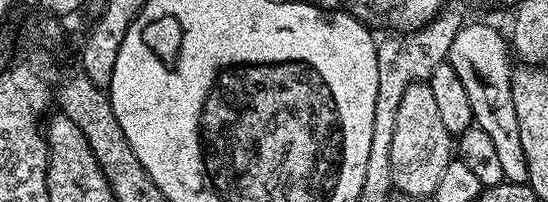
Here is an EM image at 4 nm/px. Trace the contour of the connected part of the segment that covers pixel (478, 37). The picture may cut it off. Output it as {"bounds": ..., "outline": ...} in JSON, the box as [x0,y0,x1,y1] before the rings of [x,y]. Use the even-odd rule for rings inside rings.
{"bounds":[448,24,528,183],"outline":[[[466,24],[454,38],[448,62],[451,63],[465,85],[469,105],[473,108],[474,124],[489,133],[497,158],[500,159],[503,178],[510,183],[527,183],[528,165],[522,148],[521,129],[518,128],[517,109],[514,108],[511,73],[511,49],[506,39],[487,25]]]}

